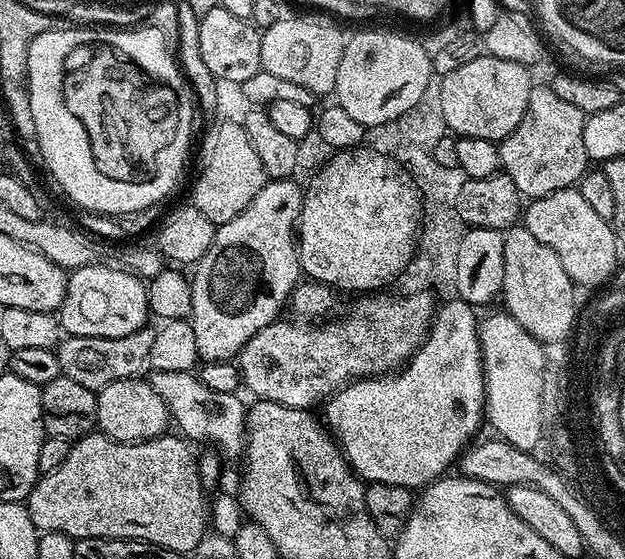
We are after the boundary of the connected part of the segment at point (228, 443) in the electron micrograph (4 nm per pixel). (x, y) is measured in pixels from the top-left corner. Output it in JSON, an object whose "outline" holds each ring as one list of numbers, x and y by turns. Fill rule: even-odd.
{"outline":[[154,370,148,375,147,381,151,384,151,388,155,388,155,392,159,392,159,396,163,396,163,404,167,404,170,419,190,443,210,442,213,445,210,447,225,460,242,457,245,448,247,406,246,403,240,402,237,394,211,392,211,388,207,388,207,384,203,384,193,370,187,372]]}

